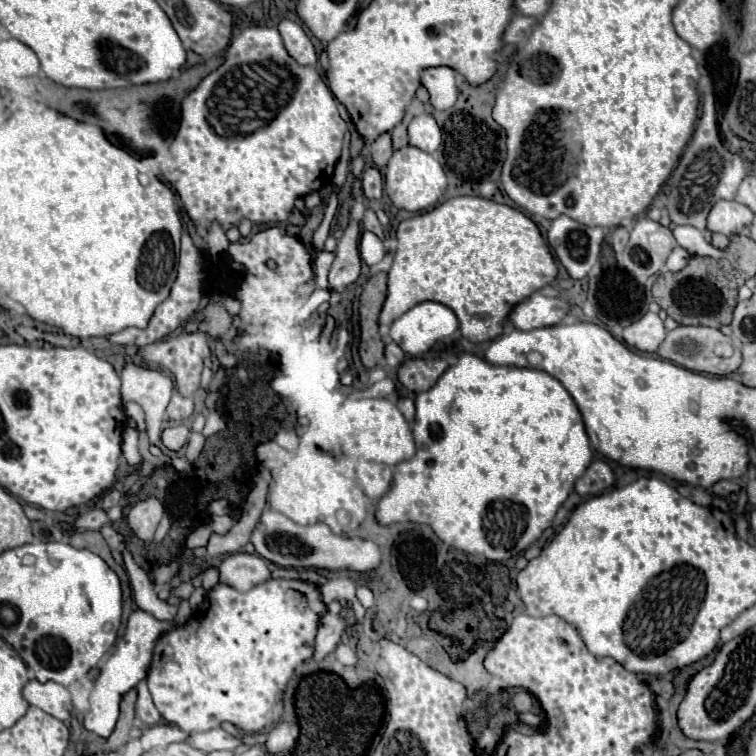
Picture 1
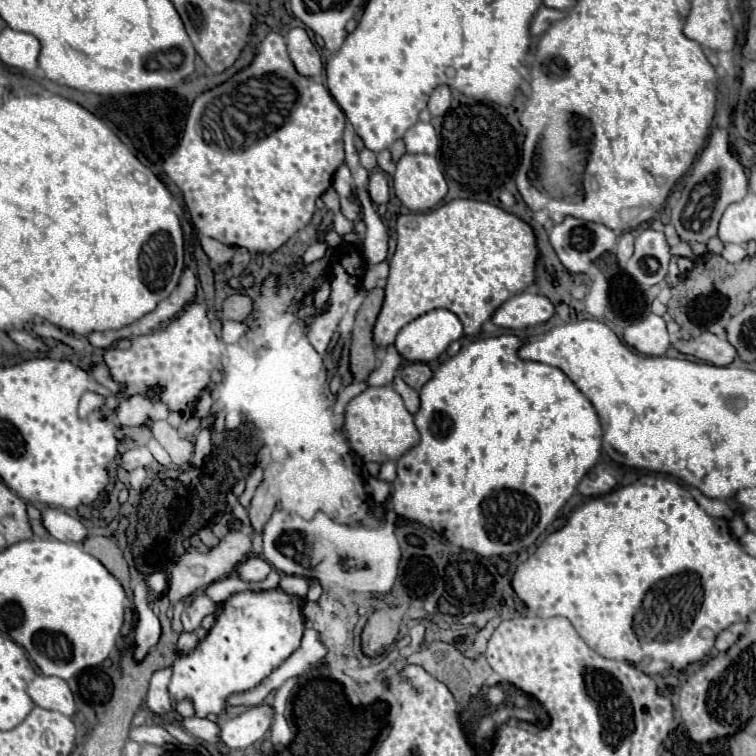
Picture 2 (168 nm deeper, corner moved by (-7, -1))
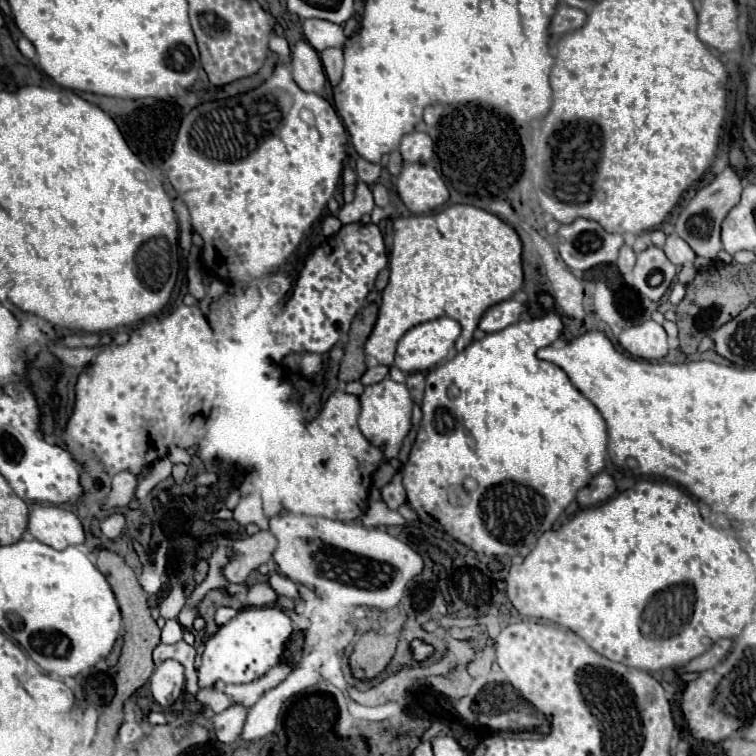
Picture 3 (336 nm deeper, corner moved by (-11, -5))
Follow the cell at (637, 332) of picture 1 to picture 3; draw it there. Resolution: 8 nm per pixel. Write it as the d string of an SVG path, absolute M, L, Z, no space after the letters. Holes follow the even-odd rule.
M653 319L633 325L619 335L619 345L635 357L657 361L667 355L667 333Z

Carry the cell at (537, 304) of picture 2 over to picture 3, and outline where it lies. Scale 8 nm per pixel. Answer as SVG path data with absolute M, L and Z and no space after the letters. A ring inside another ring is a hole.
M507 299L507 301L503 301L503 303L497 303L497 305L489 307L489 309L483 313L483 317L481 317L481 321L479 321L477 327L479 327L481 331L485 331L485 333L501 331L501 329L517 323L523 311L525 311L525 305L517 303L515 299Z

